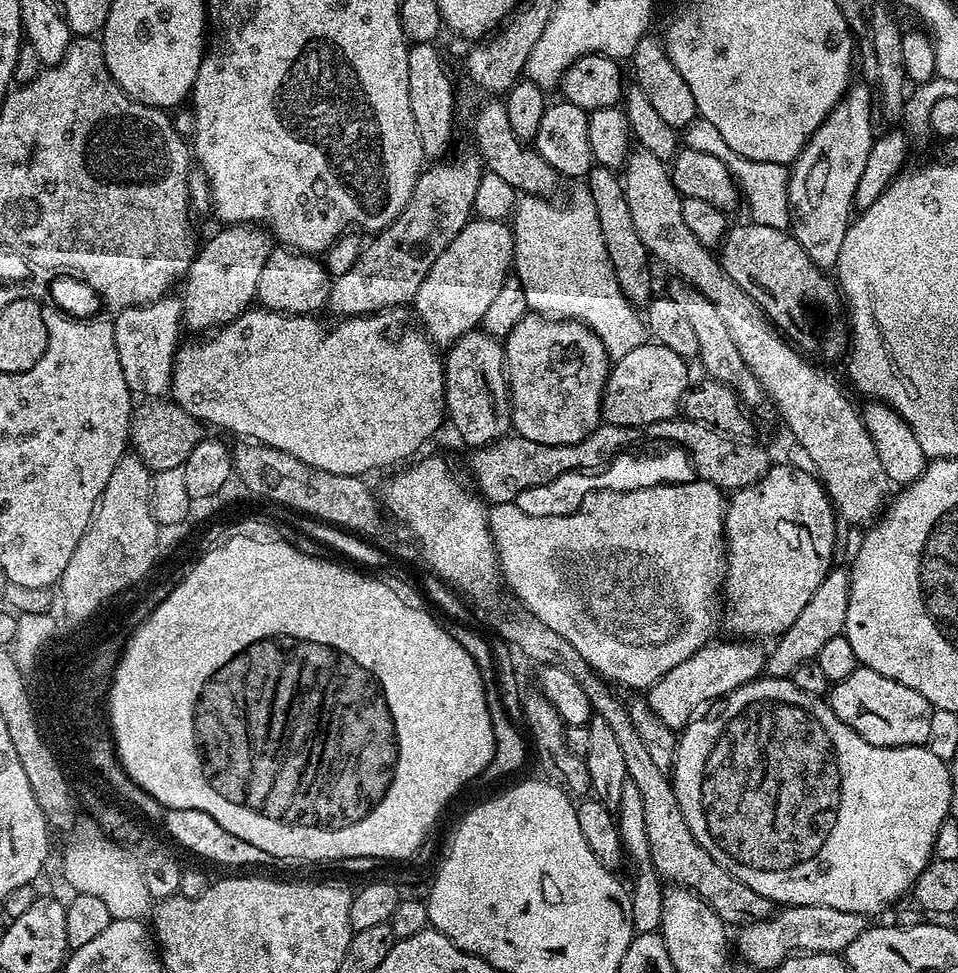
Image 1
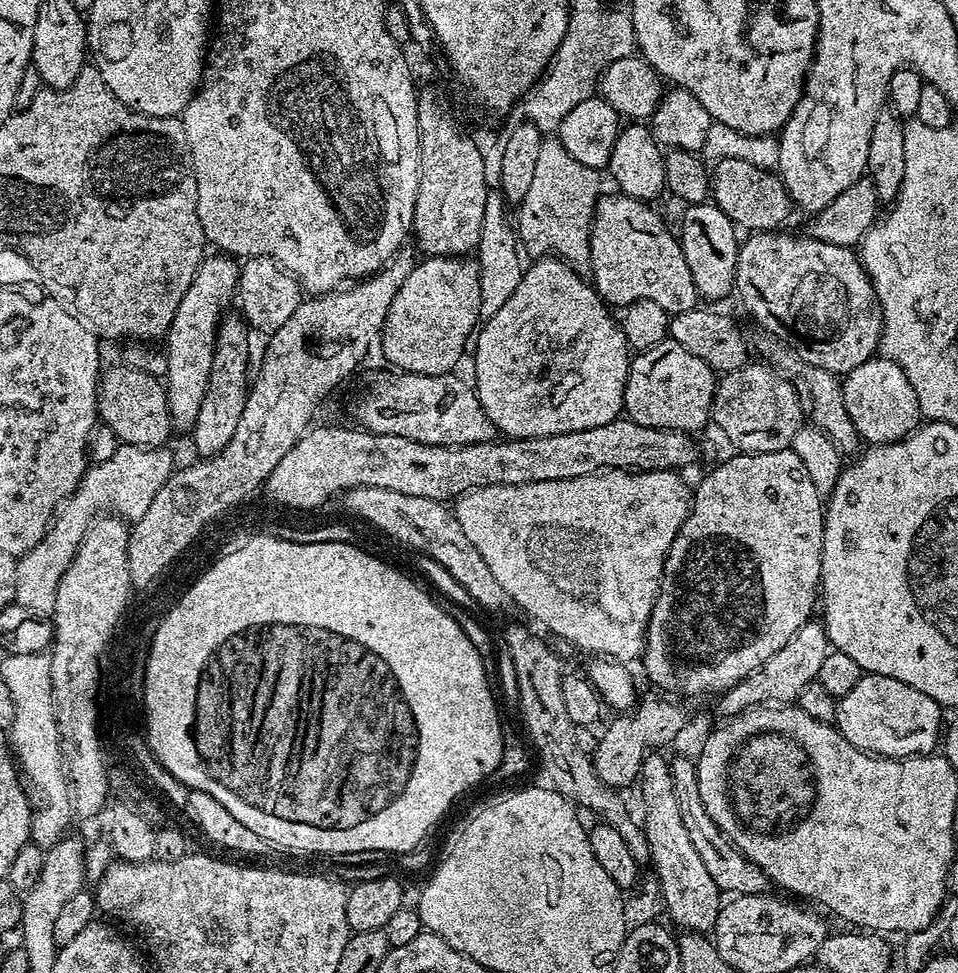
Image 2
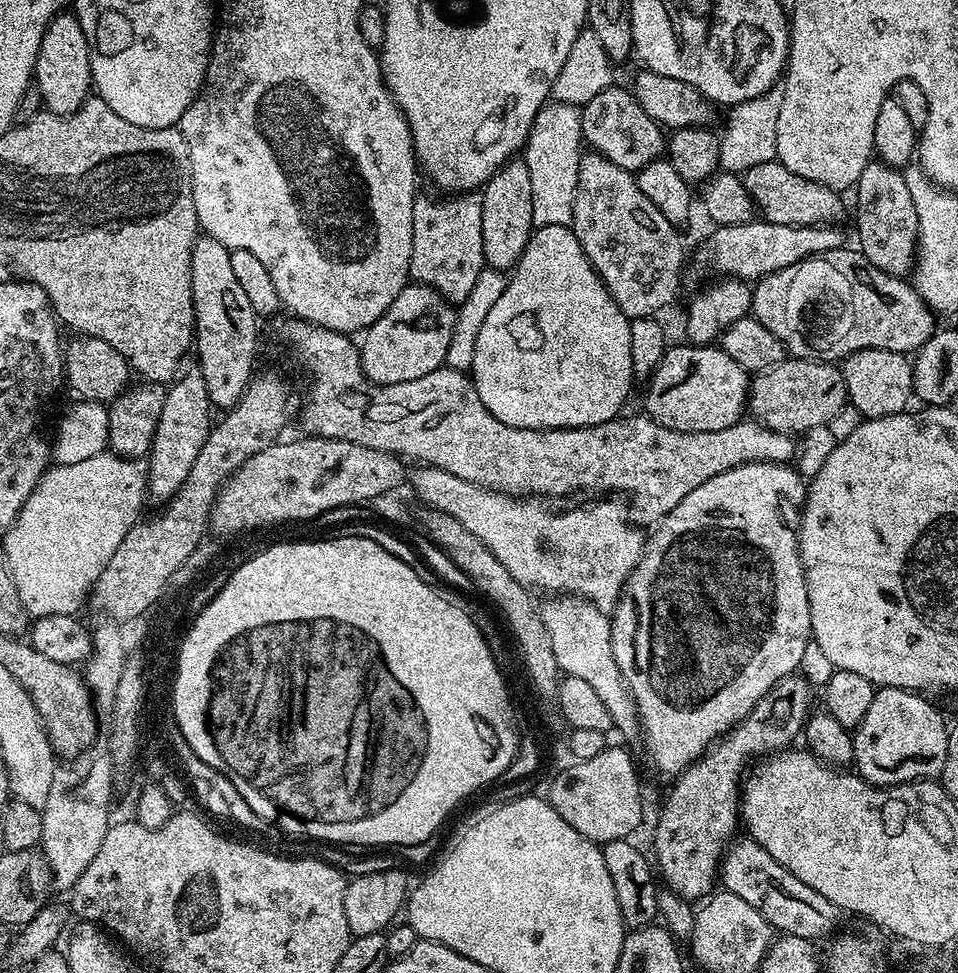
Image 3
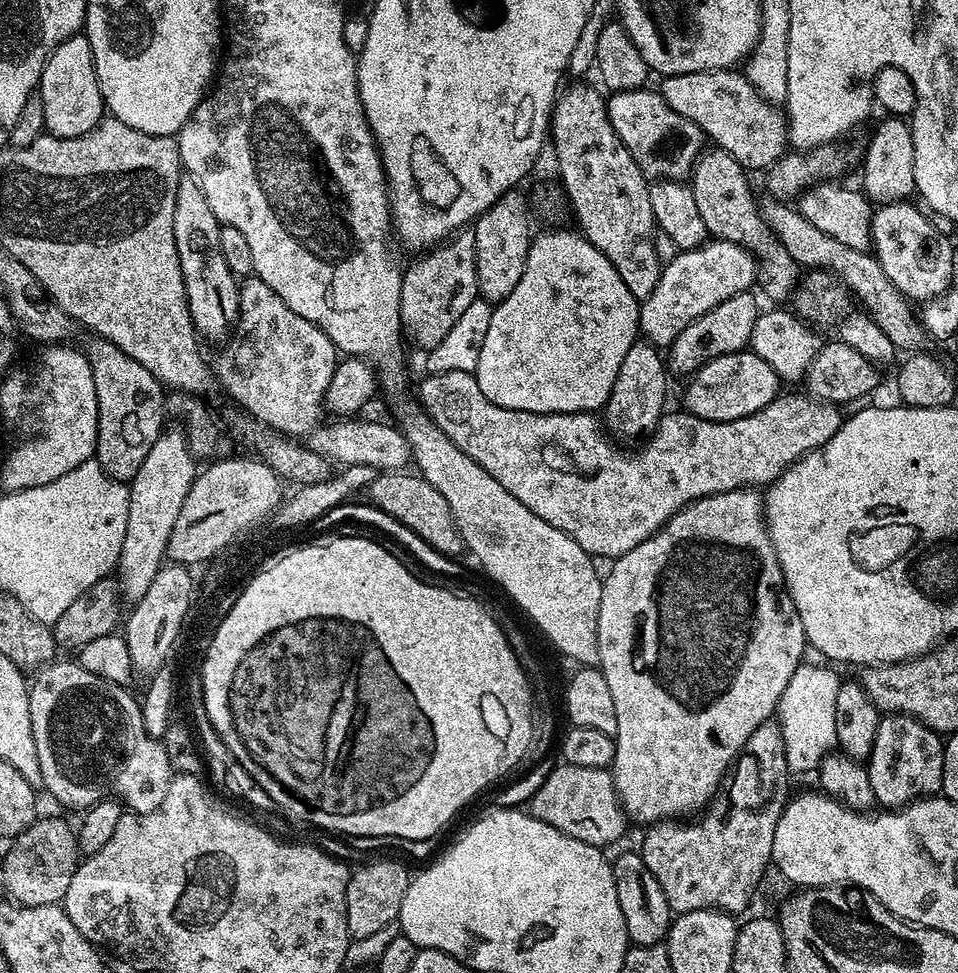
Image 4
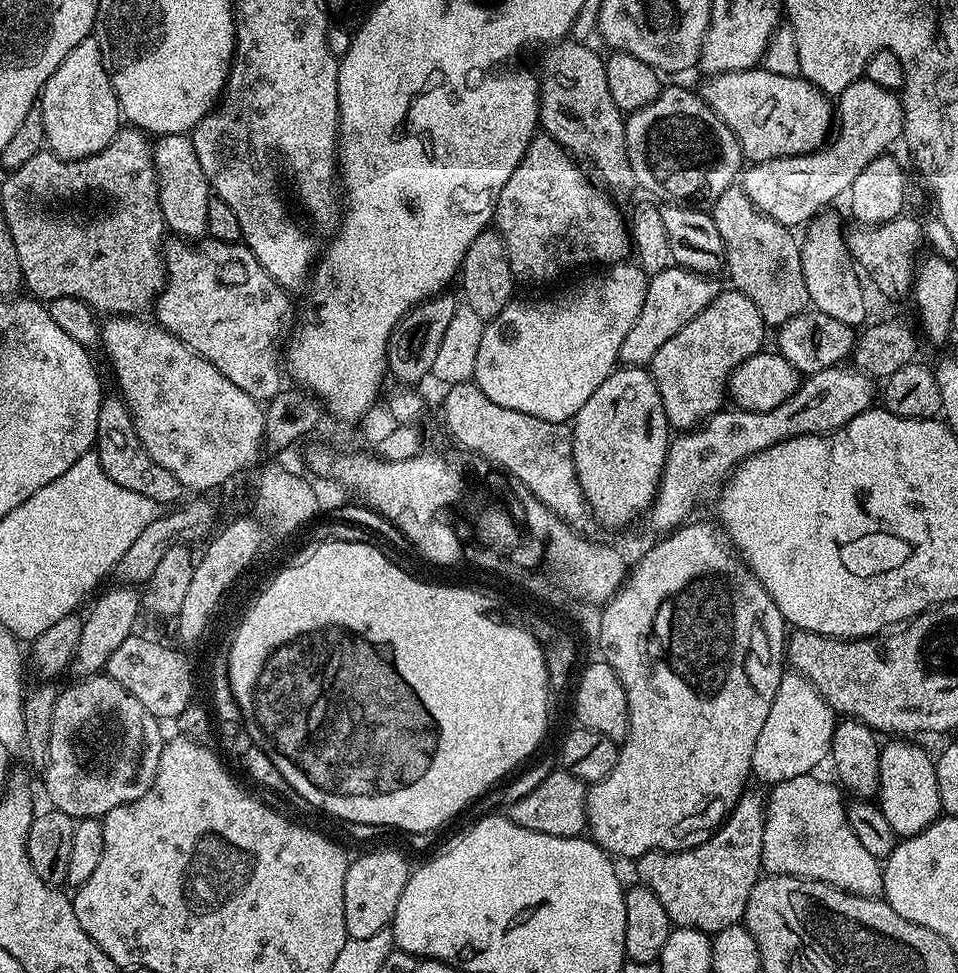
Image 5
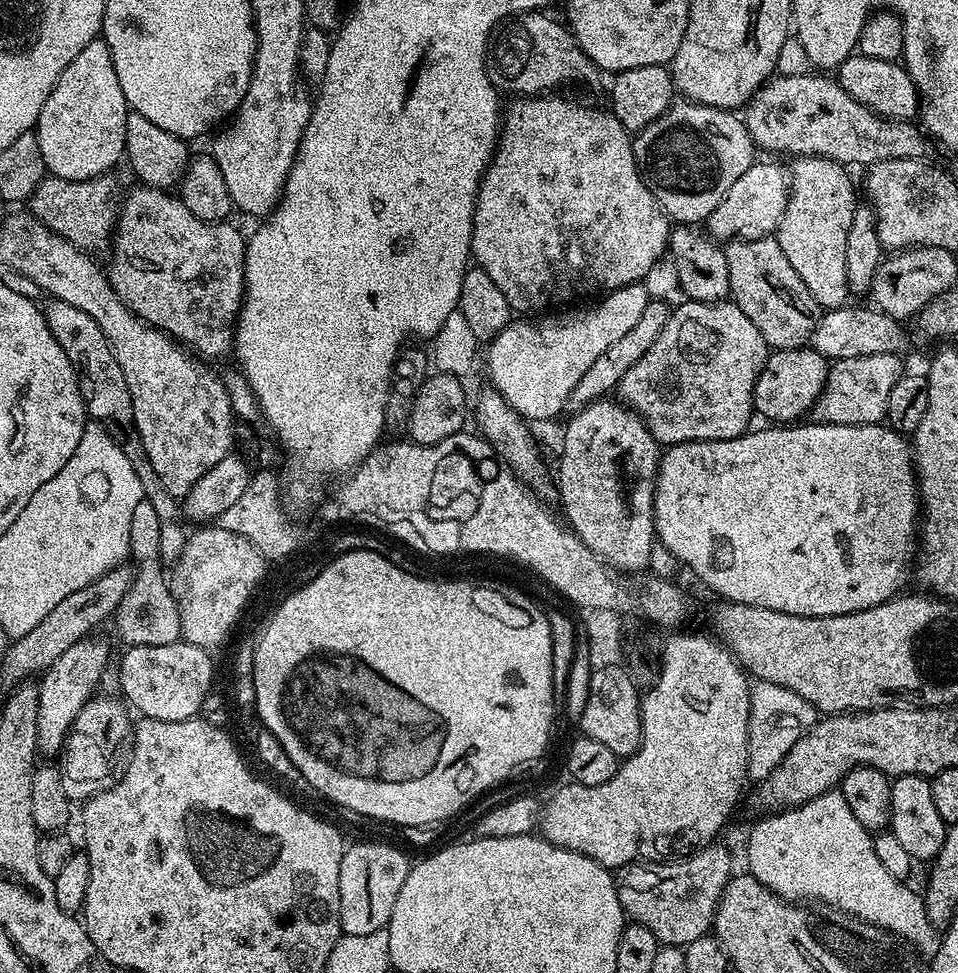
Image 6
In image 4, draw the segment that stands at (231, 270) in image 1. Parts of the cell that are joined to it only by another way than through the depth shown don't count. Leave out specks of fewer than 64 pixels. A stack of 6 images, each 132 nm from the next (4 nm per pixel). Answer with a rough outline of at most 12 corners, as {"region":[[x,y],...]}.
{"region":[[164,430],[128,484],[114,569],[125,605],[165,563],[198,475],[183,431]]}

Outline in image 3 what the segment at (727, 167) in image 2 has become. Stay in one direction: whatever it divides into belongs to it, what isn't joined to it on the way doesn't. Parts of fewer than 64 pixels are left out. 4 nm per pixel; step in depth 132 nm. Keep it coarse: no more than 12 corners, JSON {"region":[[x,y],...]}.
{"region":[[777,159],[742,179],[771,224],[830,224],[844,216],[837,189]]}

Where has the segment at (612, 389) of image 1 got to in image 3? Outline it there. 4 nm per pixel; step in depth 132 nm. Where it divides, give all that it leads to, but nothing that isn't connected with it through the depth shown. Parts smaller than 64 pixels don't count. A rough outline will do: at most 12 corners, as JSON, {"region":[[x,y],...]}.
{"region":[[673,343],[643,411],[672,430],[742,419],[750,373],[718,346]]}

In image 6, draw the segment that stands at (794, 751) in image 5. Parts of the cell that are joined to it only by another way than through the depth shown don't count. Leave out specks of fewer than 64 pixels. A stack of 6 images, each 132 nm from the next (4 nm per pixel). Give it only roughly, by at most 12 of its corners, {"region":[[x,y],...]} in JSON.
{"region":[[751,685],[748,778],[765,780],[818,719],[806,698]]}

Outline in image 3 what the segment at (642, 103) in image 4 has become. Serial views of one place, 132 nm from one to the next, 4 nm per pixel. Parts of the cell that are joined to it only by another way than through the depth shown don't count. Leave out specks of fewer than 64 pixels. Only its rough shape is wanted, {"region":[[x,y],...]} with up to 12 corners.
{"region":[[627,87],[582,105],[584,144],[633,174],[666,132]]}

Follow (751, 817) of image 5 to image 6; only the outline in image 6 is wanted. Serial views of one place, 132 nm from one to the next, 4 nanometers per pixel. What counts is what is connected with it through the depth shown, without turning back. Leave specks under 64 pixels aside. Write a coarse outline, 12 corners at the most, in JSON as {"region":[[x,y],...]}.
{"region":[[731,854],[623,865],[625,917],[664,946],[709,935]]}

